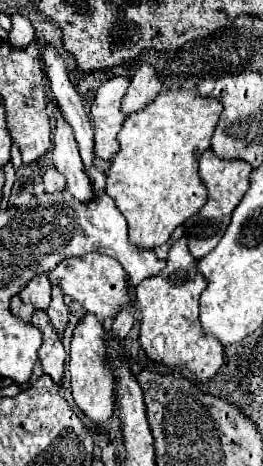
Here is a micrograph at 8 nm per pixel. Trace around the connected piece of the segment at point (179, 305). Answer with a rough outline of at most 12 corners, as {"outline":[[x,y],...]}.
{"outline":[[179,238],[135,286],[147,356],[205,382],[223,346],[203,332],[207,280]]}

